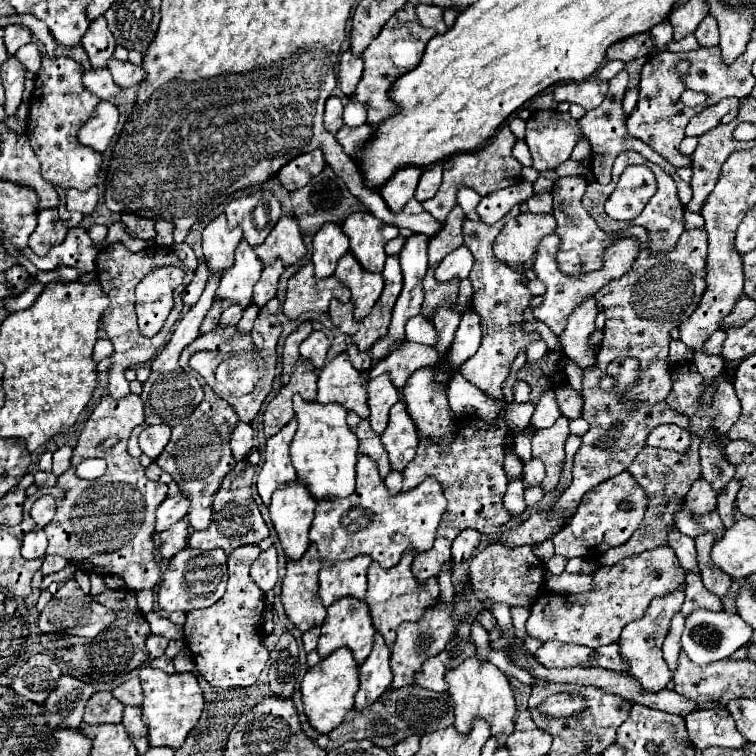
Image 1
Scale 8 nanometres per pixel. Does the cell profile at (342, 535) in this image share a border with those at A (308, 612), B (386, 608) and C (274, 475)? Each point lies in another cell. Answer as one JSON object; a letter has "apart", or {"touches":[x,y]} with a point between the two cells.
{"A":{"touches":[318,553]},"B":{"touches":[396,563]},"C":"apart"}

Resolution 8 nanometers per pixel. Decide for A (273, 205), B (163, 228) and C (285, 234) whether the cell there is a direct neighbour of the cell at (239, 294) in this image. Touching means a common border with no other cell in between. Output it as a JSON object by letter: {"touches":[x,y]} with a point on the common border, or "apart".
{"A":{"touches":[248,243]},"B":"apart","C":{"touches":[258,257]}}

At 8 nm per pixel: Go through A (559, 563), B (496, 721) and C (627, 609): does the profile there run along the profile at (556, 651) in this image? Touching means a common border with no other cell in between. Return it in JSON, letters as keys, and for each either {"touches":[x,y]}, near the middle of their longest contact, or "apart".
{"A":"apart","B":"apart","C":{"touches":[570,643]}}

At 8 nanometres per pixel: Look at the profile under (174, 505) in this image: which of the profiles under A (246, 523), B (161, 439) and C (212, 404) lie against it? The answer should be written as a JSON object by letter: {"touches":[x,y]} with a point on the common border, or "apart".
{"A":"apart","B":"apart","C":{"touches":[189,503]}}

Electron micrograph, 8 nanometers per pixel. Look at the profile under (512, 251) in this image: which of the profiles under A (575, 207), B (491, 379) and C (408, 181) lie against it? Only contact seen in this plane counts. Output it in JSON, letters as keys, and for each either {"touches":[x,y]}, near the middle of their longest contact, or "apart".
{"A":{"touches":[555,221]},"B":{"touches":[494,242]},"C":"apart"}

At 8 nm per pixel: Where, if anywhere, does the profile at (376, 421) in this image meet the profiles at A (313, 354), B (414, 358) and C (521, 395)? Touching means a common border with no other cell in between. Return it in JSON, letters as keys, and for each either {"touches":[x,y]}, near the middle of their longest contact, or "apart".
{"A":"apart","B":{"touches":[389,379]},"C":"apart"}

